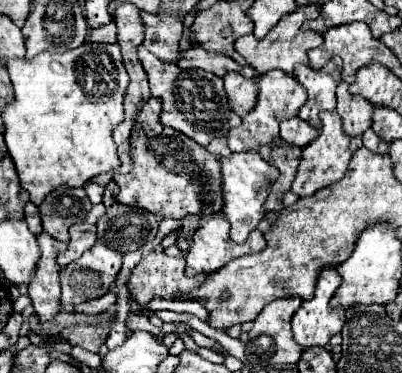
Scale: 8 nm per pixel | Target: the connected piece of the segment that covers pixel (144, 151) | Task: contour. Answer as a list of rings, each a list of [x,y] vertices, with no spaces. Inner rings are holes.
[[[150,98],[136,116],[130,148],[134,170],[126,176],[114,176],[114,182],[120,186],[118,202],[174,220],[182,220],[192,214],[210,216],[222,212],[220,158],[178,130],[162,126],[160,112],[160,98]]]

